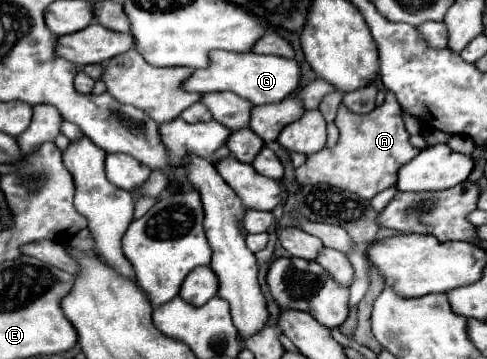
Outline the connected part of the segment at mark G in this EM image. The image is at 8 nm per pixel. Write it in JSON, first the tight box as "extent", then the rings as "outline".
{"extent":[183,50,301,104],"outline":[[[215,50],[211,52],[211,64],[209,68],[195,70],[195,74],[185,80],[183,88],[193,88],[193,92],[205,94],[207,92],[235,92],[241,98],[255,102],[257,104],[271,104],[271,102],[281,102],[287,96],[295,94],[301,82],[301,68],[295,60],[281,58],[281,56],[259,56],[255,52],[245,52],[245,54],[235,54],[235,52],[225,52],[225,50]]]}

